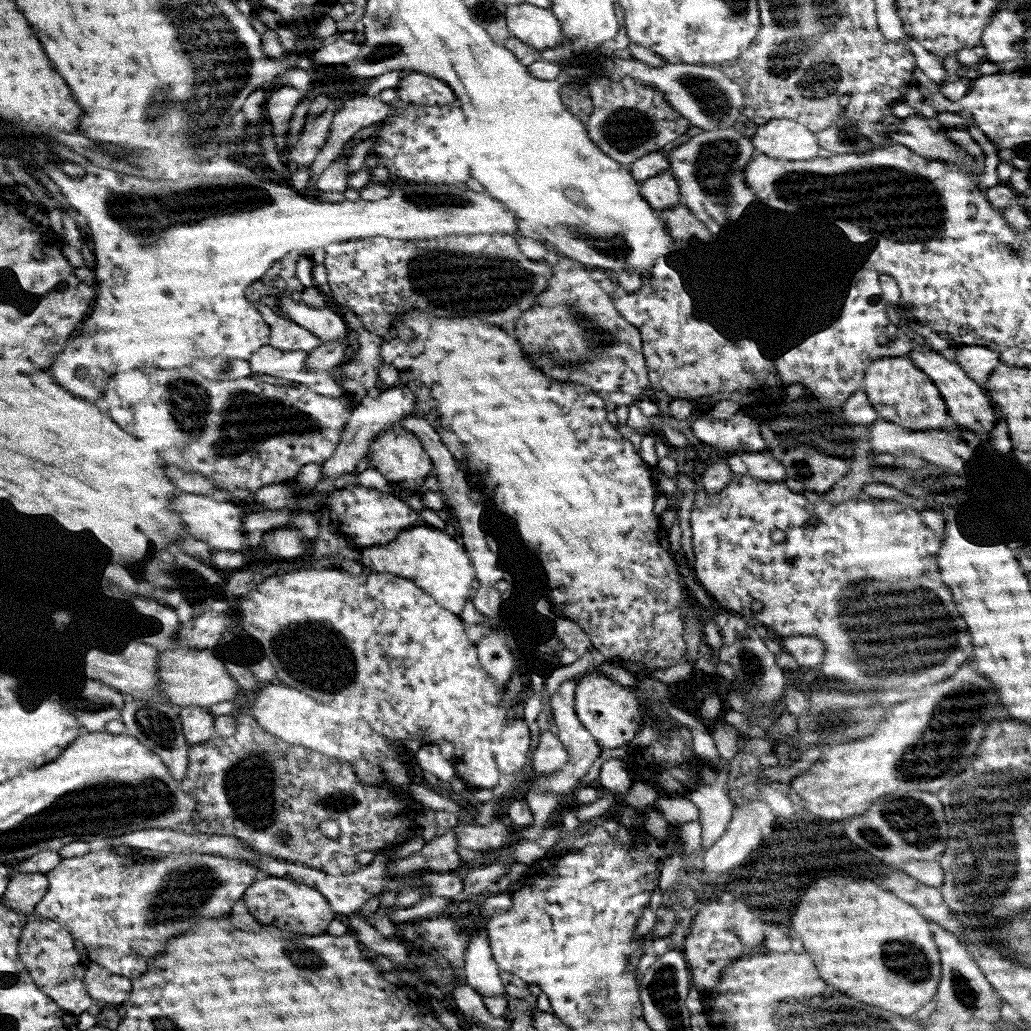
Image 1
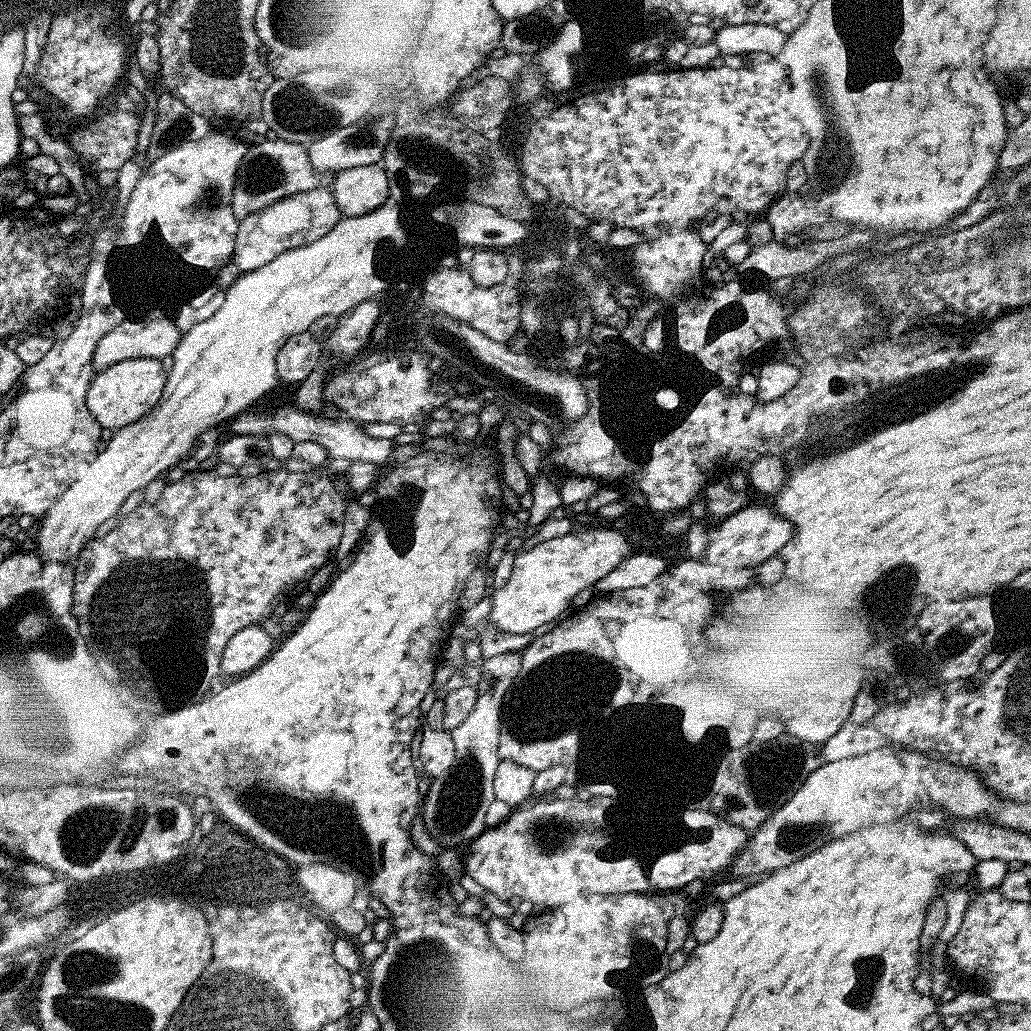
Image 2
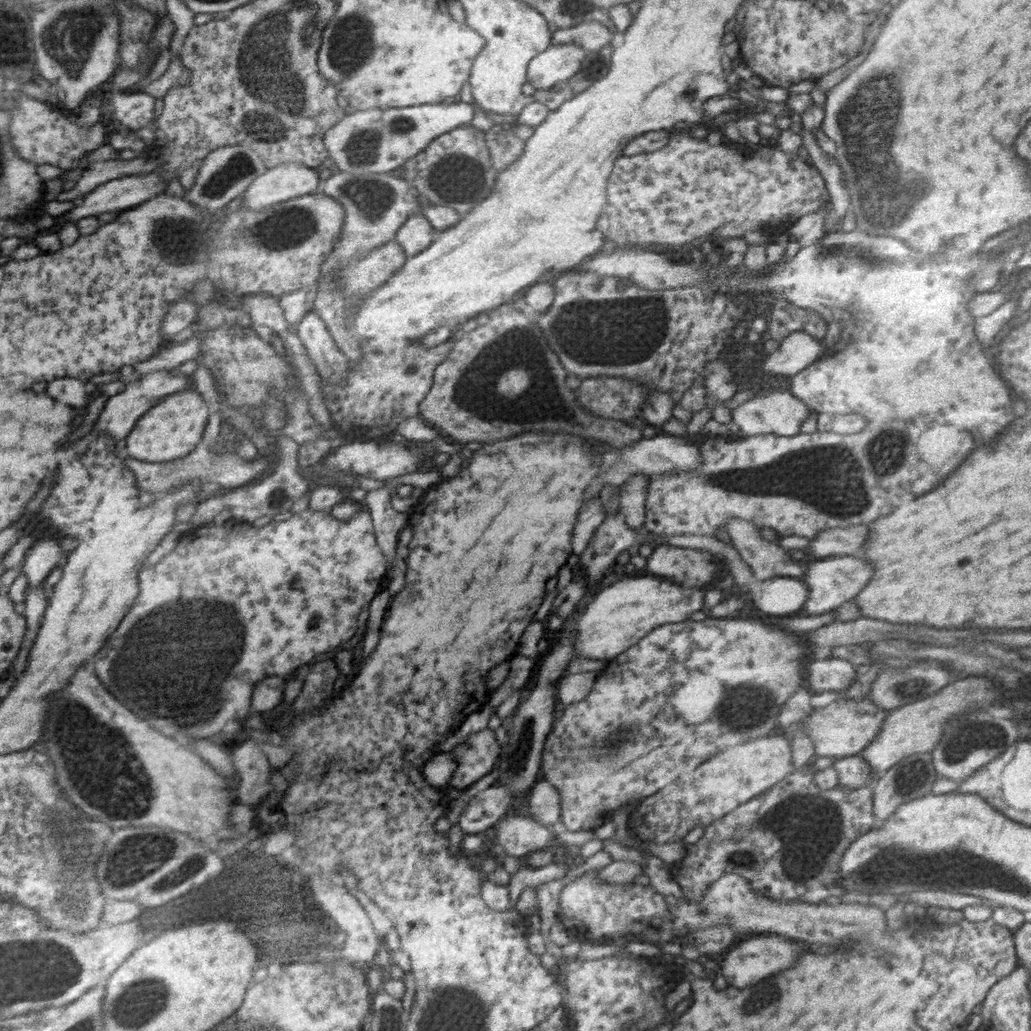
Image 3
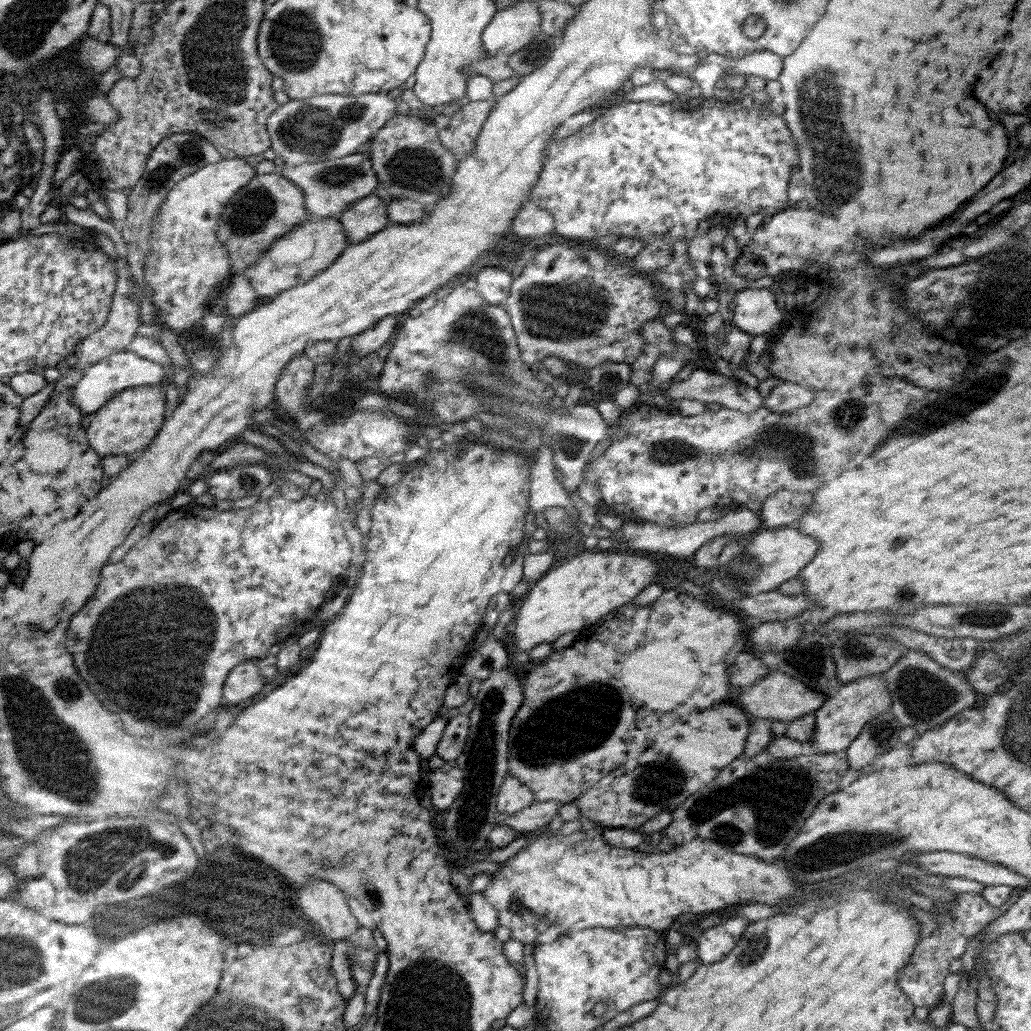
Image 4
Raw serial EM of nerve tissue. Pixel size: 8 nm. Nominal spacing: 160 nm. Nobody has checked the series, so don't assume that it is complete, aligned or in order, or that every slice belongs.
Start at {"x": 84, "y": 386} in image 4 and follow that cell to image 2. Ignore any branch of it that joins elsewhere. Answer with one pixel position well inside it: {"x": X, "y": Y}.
{"x": 136, "y": 339}

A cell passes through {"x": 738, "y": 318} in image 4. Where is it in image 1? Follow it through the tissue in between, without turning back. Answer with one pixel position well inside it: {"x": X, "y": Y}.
{"x": 328, "y": 326}

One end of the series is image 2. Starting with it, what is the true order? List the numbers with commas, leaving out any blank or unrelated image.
2, 4, 3, 1

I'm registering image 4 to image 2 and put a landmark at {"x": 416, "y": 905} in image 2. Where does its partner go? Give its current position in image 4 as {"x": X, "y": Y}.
{"x": 420, "y": 933}

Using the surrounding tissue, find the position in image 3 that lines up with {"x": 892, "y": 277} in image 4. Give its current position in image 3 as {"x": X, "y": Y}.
{"x": 937, "y": 310}

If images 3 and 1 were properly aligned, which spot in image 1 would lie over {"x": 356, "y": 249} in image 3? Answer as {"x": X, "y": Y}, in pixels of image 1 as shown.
{"x": 722, "y": 207}

